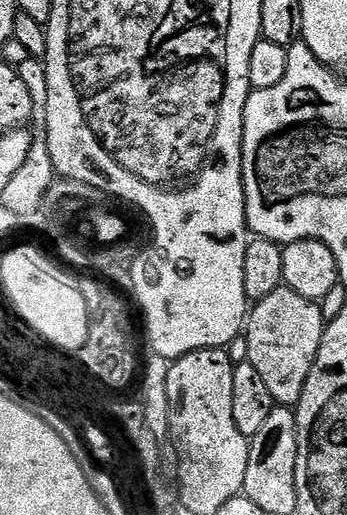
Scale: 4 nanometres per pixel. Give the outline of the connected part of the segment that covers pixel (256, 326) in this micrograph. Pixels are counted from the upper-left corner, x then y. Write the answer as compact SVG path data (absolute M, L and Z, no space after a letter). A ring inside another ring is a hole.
M287 287L270 291L266 299L251 306L246 318L246 361L262 375L277 406L295 407L302 399L302 387L310 375L310 367L314 367L318 347L322 347L326 316L320 308L317 302Z

